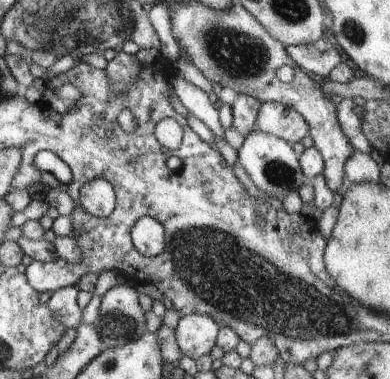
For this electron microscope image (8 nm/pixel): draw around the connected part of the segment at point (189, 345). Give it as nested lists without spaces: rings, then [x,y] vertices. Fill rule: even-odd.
[[[190,314],[181,317],[175,330],[181,353],[195,360],[209,355],[215,346],[220,331],[218,323],[208,315]]]

